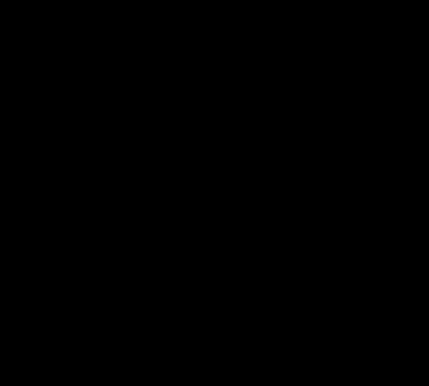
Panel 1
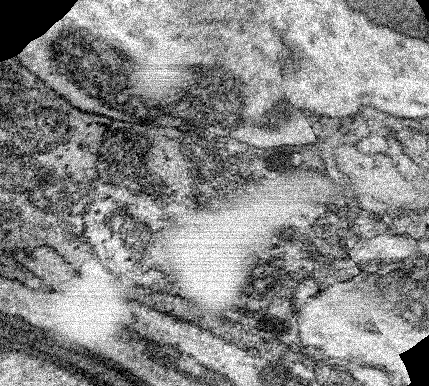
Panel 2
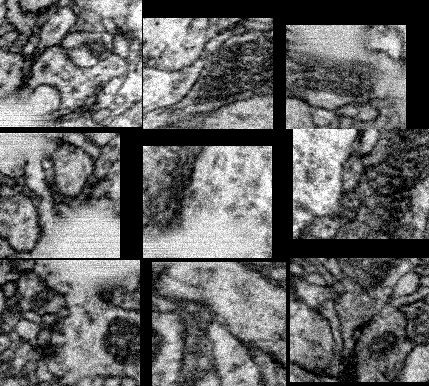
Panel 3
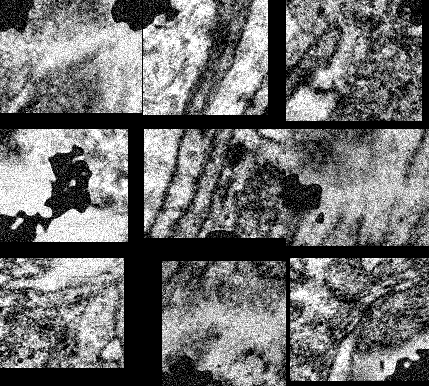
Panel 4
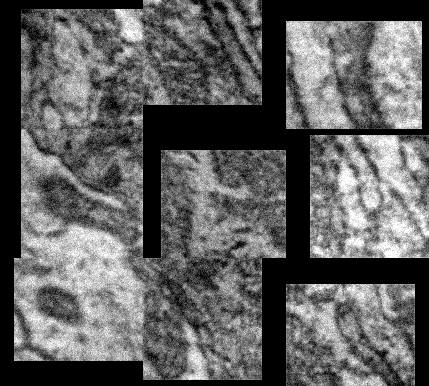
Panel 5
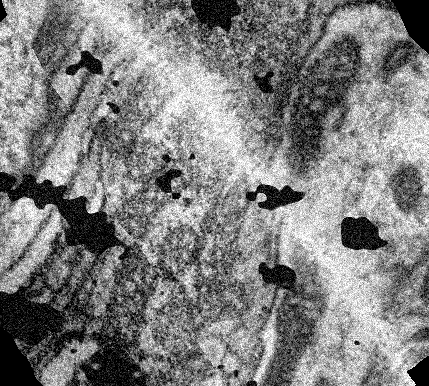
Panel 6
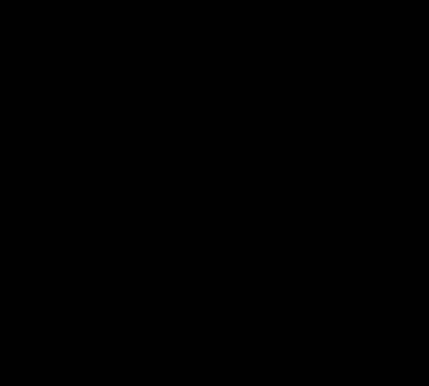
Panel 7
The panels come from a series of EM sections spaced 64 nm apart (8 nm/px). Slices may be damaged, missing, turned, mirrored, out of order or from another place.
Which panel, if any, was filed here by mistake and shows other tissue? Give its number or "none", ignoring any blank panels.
3

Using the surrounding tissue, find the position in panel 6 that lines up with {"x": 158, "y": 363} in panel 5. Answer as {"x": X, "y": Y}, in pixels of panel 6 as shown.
{"x": 358, "y": 56}

